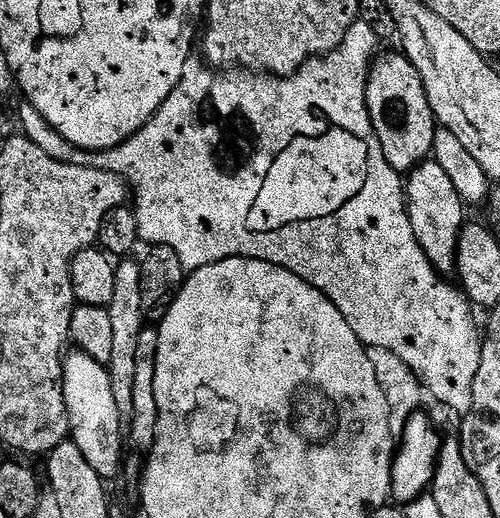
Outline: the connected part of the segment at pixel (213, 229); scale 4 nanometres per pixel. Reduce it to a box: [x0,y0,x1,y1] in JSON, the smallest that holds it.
[19,20,483,414]

